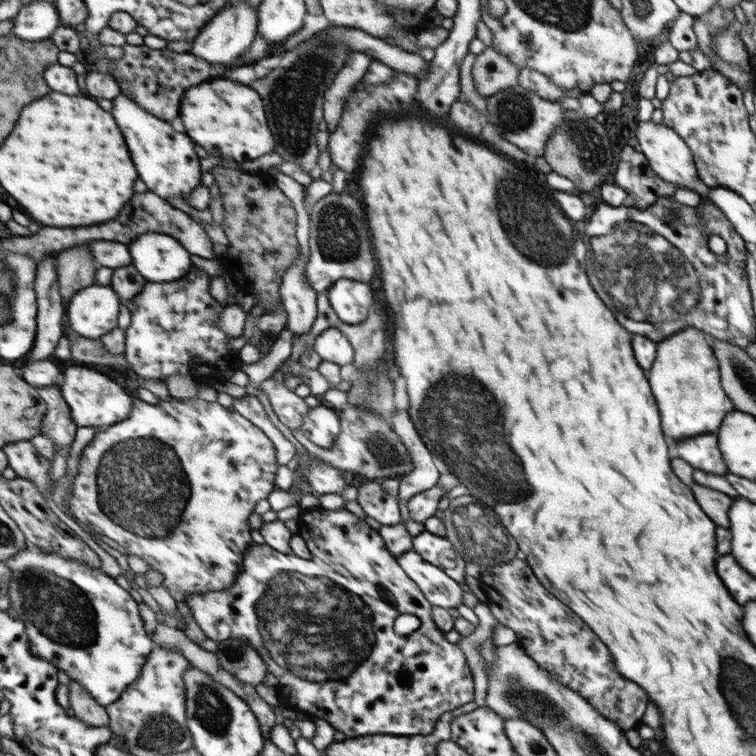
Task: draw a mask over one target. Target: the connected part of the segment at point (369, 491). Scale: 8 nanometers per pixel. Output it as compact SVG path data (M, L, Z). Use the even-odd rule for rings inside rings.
M357 480L357 504L365 515L382 526L402 523L396 497L387 495L378 480Z

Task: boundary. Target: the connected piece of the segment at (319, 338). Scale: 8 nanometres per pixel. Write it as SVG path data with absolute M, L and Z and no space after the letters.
M332 326L324 329L315 337L312 349L321 360L326 360L337 366L345 366L345 364L354 362L351 345L345 336Z

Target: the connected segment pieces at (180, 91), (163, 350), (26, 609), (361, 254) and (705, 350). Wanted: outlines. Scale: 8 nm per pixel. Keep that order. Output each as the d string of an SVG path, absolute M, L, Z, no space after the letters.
M149 46L122 47L122 58L113 59L114 78L119 82L123 94L130 96L141 108L153 112L161 120L175 120L181 112L183 94L201 82L205 82L213 72L217 72L217 65L208 60L199 58L191 53L177 53L168 48L153 50Z
M192 265L187 276L173 282L149 282L145 292L137 298L126 302L132 312L131 326L126 330L126 357L130 362L129 370L143 379L154 379L166 384L166 378L173 375L192 376L199 384L208 383L216 388L217 384L227 382L227 370L240 370L241 362L235 367L238 350L230 348L229 341L233 339L218 324L220 314L225 305L217 302L209 294L212 276Z
M30 543L25 550L10 558L7 565L11 567L8 595L18 618L26 623L33 654L52 662L70 679L80 682L104 707L116 703L127 687L140 678L148 656L158 647L145 629L141 605L109 574L89 568L79 560L47 554L41 547Z
M346 190L337 193L328 193L312 205L308 215L309 258L304 268L304 275L306 283L315 294L326 292L340 278L361 281L363 283L371 280L371 276L375 272L375 258L371 254L371 248L369 248L369 232L367 232L367 226L365 226L365 218L361 220L359 214L365 216L363 204L357 198L353 198L353 196L347 194Z
M691 326L656 343L655 362L645 371L645 375L656 405L659 406L661 430L671 441L716 432L723 417L735 407L723 394L710 339Z

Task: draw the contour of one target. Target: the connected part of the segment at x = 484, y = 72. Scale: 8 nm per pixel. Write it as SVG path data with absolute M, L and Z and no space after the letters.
M487 46L475 56L470 72L477 93L488 97L499 90L515 87L519 78L518 70L505 56Z

